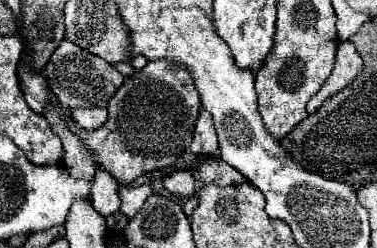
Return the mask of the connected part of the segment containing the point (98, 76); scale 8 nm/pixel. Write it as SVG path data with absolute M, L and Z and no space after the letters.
M63 41L51 61L45 67L45 75L49 81L51 91L57 95L57 99L61 101L61 105L73 109L73 107L107 107L109 99L113 97L113 93L123 85L123 75L105 59L87 53L85 49L73 45L71 41Z

